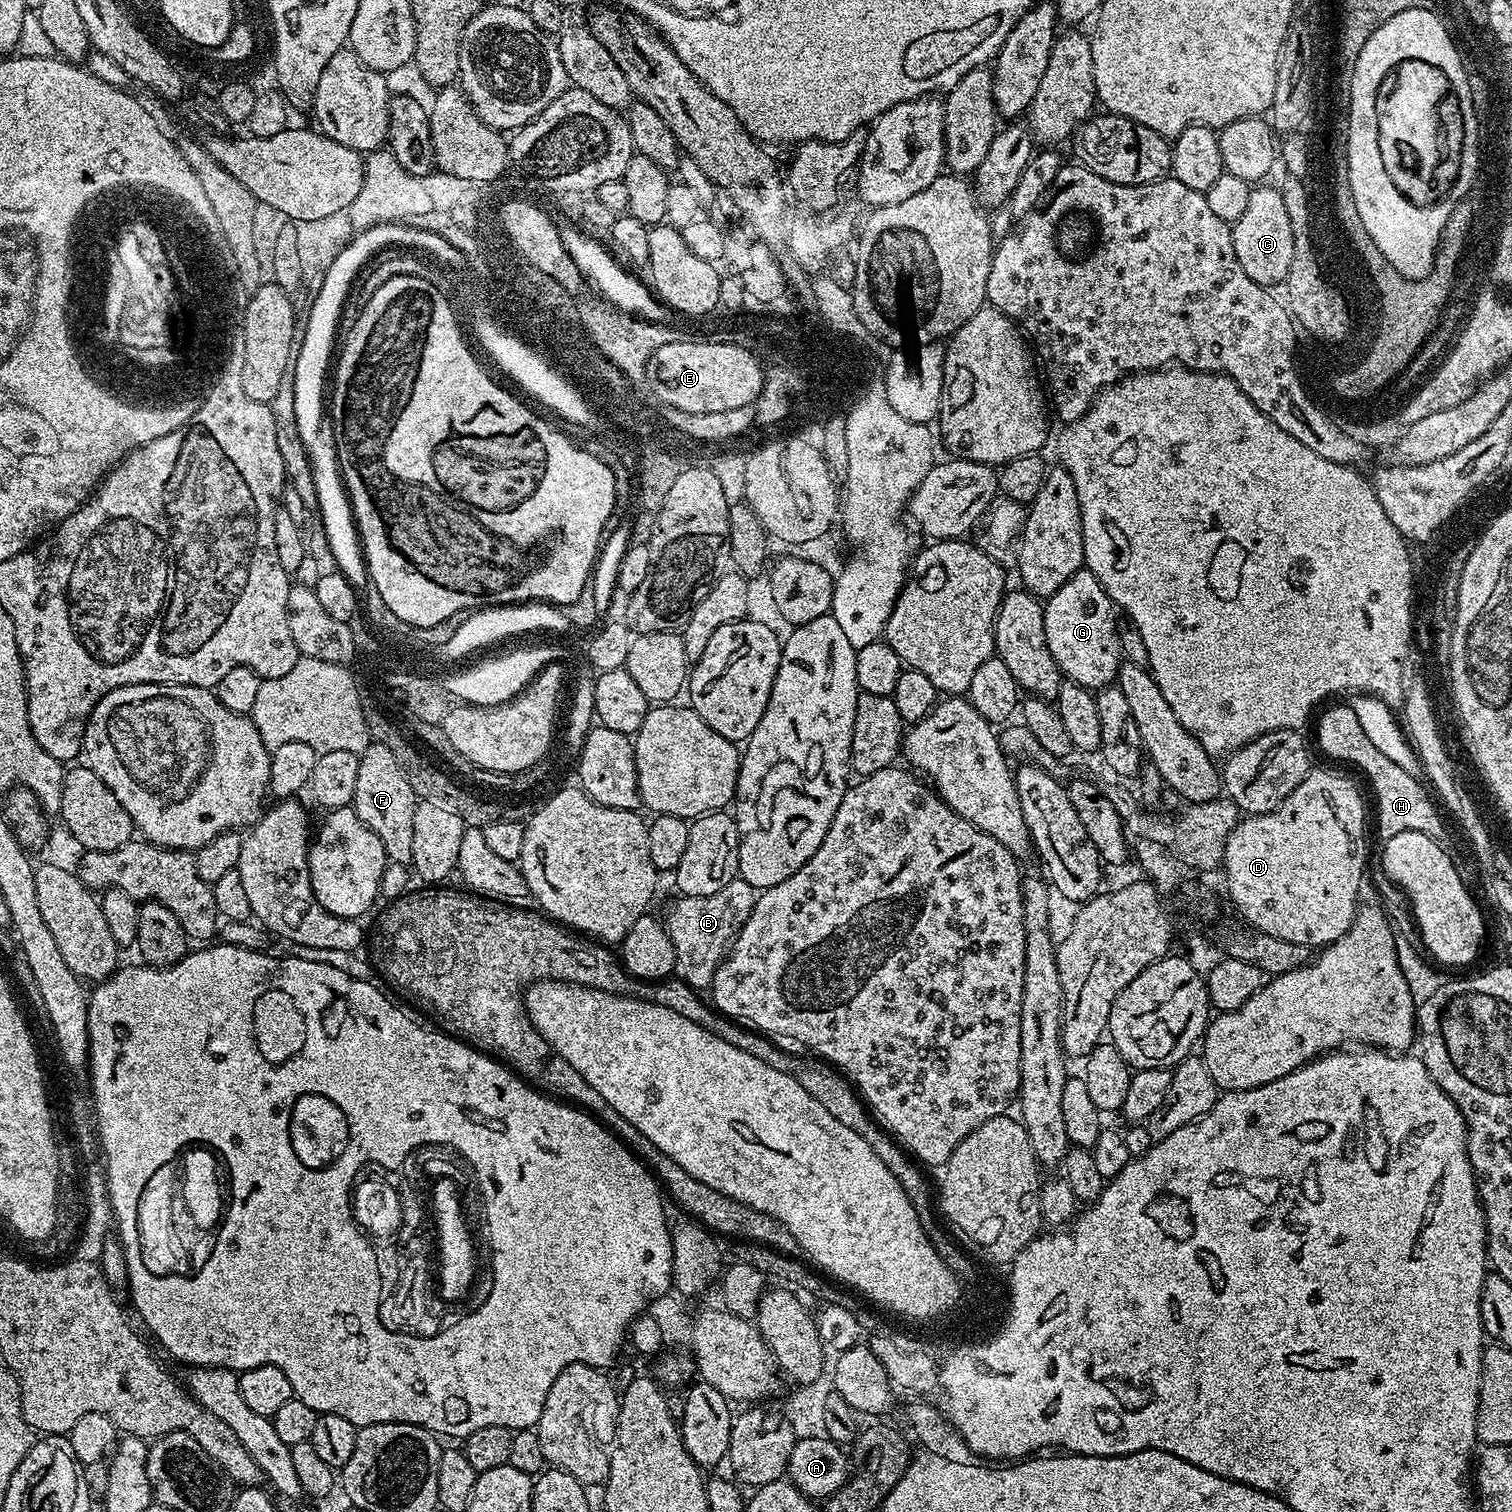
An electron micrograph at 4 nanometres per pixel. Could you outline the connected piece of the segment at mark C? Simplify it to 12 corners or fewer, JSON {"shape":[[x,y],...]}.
{"shape":[[1276,186],[1251,189],[1231,225],[1252,281],[1280,286],[1294,235]]}

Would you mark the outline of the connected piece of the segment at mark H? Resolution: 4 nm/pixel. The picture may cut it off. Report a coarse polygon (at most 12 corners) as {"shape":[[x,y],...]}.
{"shape":[[1336,704],[1316,744],[1372,783],[1381,837],[1418,830],[1445,839],[1421,781],[1376,749],[1354,710]]}

